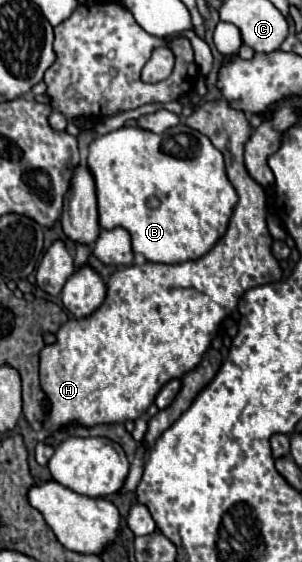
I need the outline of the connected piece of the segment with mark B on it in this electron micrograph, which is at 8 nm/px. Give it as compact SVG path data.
M187 125L161 135L139 127L115 129L89 145L87 165L97 185L99 225L103 229L127 229L133 239L133 251L141 253L147 261L185 263L203 257L225 235L233 207L237 205L237 193L227 179L221 151L203 133Z

